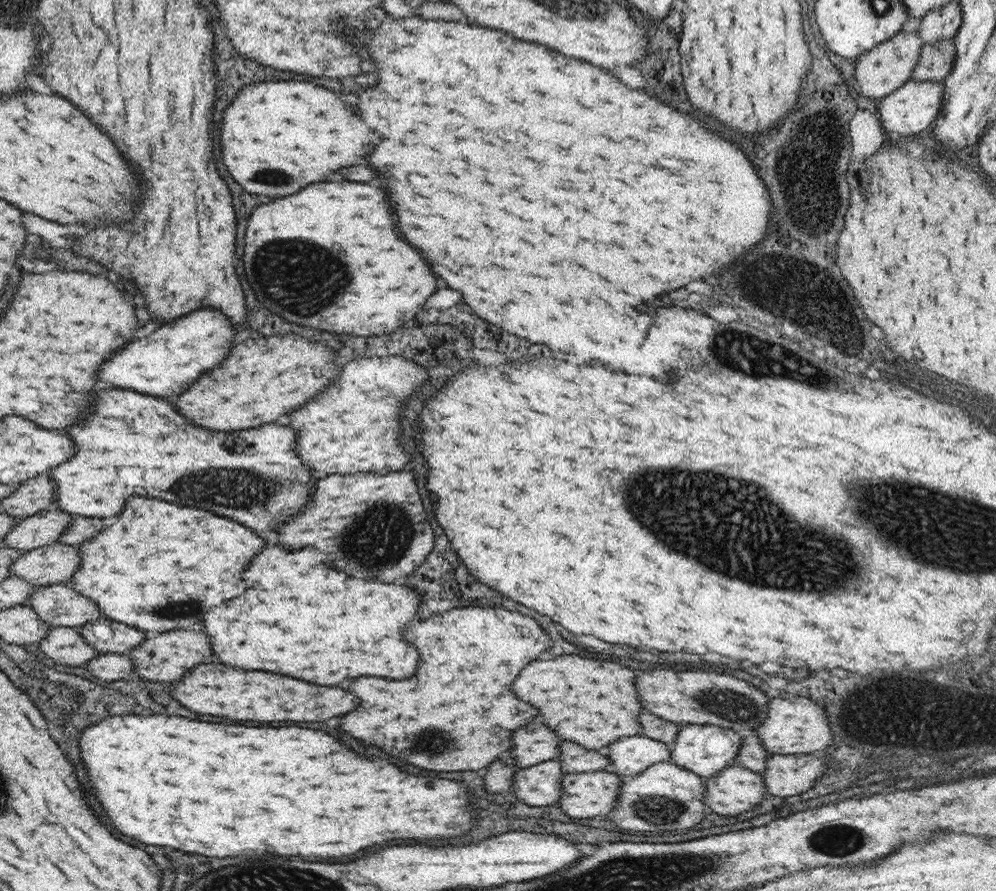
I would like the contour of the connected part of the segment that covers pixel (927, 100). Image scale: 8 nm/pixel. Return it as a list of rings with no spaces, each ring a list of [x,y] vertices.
[[[910,78],[905,84],[898,86],[893,92],[879,100],[877,114],[888,139],[898,136],[914,136],[921,134],[924,128],[929,128],[940,113],[943,93],[942,81],[914,81]]]

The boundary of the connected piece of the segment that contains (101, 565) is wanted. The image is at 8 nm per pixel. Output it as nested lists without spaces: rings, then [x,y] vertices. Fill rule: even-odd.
[[[133,496],[125,502],[125,510],[113,520],[113,524],[105,526],[101,534],[78,547],[81,562],[66,584],[90,598],[97,605],[100,614],[107,619],[150,634],[167,632],[203,622],[195,612],[193,600],[201,600],[201,608],[221,608],[221,604],[237,596],[245,566],[253,556],[261,552],[263,546],[263,538],[233,520],[215,516],[205,510],[193,510],[177,504],[167,504],[163,500]],[[179,606],[187,606],[189,610],[177,614]]]

